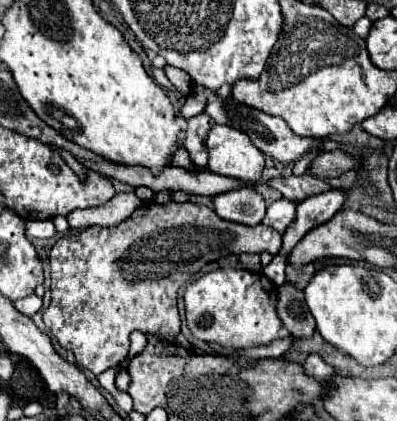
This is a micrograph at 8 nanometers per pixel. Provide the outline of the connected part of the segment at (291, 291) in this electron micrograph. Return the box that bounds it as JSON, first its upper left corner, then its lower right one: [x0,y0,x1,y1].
[276,284,314,338]

